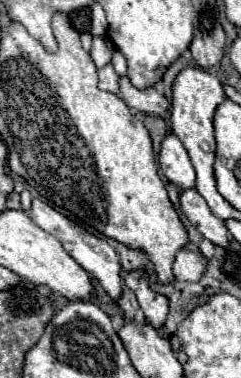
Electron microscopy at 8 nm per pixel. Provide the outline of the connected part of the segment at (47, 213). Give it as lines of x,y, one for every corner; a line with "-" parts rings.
40,198
33,199
31,219
33,219
43,231
55,235
55,237
61,241
63,249
65,249
89,275
93,275
93,277
99,281
99,285
109,293
109,297
111,297
115,303
119,301
119,297
121,297
121,275
119,275
119,273
121,273
121,263
119,263
117,253
113,251
113,247
111,247
105,239
99,239
99,237
87,233
87,231
81,229
77,223
73,223
71,219
67,219
65,215
56,211

